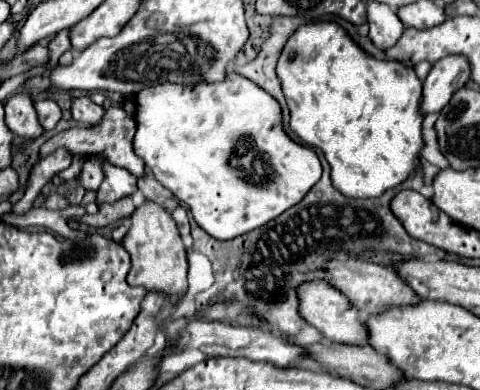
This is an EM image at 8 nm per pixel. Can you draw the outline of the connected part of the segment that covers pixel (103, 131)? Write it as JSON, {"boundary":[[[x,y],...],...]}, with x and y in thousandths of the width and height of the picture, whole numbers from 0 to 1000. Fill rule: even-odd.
{"boundary":[[[229,272],[217,292],[217,308],[208,313],[208,323],[200,328],[175,328],[175,323],[150,323],[138,328],[121,344],[113,344],[104,359],[96,359],[83,379],[83,400],[100,400],[104,390],[121,385],[121,379],[142,379],[150,395],[171,395],[171,400],[192,400],[192,390],[217,390],[221,410],[246,431],[263,431],[275,451],[296,456],[300,451],[300,415],[279,395],[275,385],[275,354],[283,344],[283,313],[258,287],[258,277],[246,272]]]}

